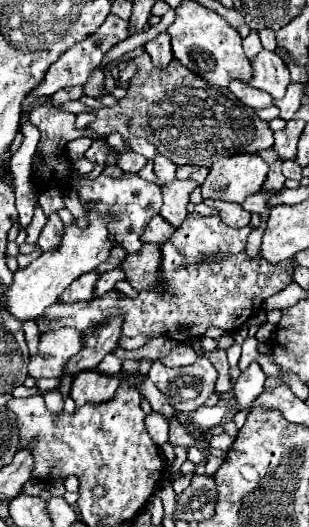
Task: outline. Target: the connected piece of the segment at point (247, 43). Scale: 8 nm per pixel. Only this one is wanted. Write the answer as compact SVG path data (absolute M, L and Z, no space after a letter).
M250 31L250 35L242 39L242 45L244 45L244 51L246 51L246 57L248 57L248 59L252 59L258 51L262 51L260 37L258 37L258 33L254 33L254 31Z

